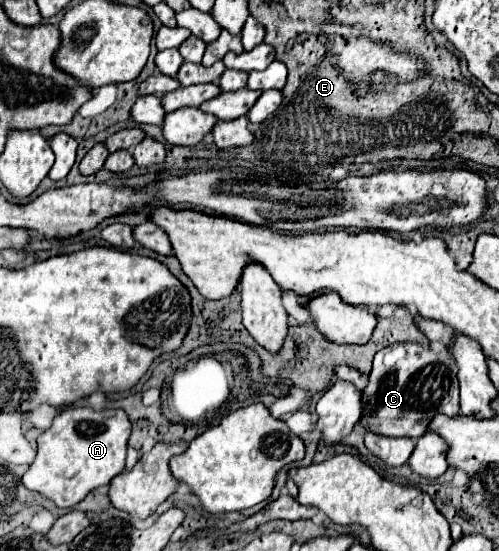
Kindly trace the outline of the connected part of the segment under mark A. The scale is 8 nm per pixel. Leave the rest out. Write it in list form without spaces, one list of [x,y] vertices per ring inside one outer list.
[[[92,408],[62,410],[48,430],[38,436],[38,454],[30,470],[22,476],[28,490],[50,498],[58,508],[72,508],[88,492],[106,486],[126,464],[126,444],[130,436],[130,420],[124,410],[94,412]]]

